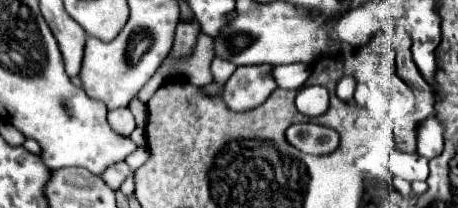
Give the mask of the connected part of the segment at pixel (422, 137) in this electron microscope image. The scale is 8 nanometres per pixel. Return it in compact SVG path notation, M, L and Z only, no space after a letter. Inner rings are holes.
M430 117L418 131L418 153L426 159L434 159L442 153L442 129L436 117Z

